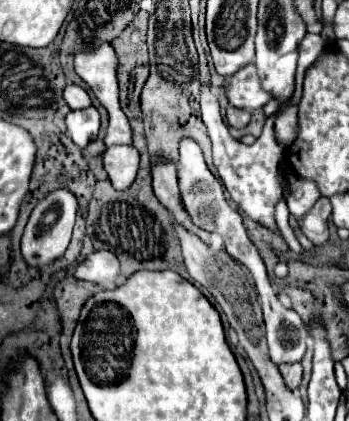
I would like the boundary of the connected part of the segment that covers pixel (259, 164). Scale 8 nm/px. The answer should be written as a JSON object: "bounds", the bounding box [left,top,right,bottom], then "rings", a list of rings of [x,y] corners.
{"bounds":[201,87,283,231],"rings":[[[201,87],[201,117],[203,117],[203,123],[205,123],[209,137],[211,137],[213,165],[215,165],[231,201],[249,219],[257,221],[259,225],[263,225],[271,231],[279,231],[277,221],[275,221],[275,207],[283,197],[283,191],[281,191],[281,185],[277,179],[277,167],[279,167],[279,161],[283,155],[283,147],[279,143],[275,143],[273,117],[269,117],[261,137],[253,145],[245,145],[239,139],[231,137],[227,125],[221,119],[219,103],[209,87]]]}

